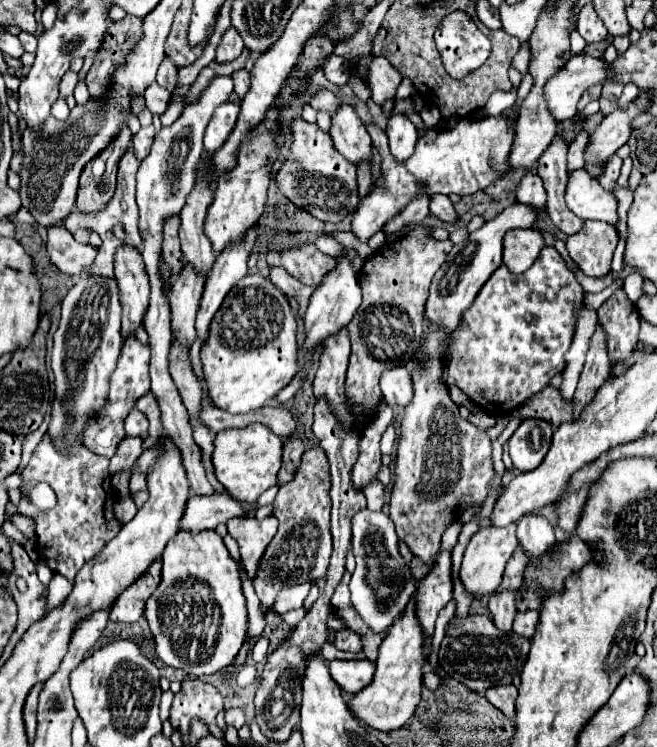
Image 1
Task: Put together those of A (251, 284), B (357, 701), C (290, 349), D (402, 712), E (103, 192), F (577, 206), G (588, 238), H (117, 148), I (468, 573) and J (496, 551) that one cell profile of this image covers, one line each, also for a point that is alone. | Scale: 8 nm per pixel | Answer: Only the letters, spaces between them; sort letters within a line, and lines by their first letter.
A C
B D
E H
F
G
I J

